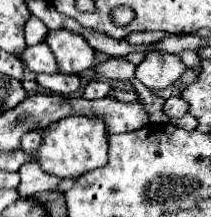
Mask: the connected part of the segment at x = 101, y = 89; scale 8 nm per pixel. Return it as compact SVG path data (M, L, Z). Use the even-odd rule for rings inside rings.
M90 81L84 89L84 97L86 99L100 99L100 97L112 97L110 95L112 85L104 83L104 81Z

